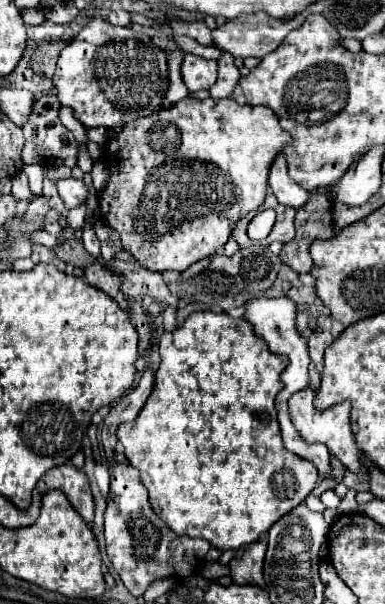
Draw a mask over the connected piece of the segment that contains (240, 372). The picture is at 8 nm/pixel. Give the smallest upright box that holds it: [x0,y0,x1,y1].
[117,312,319,550]

